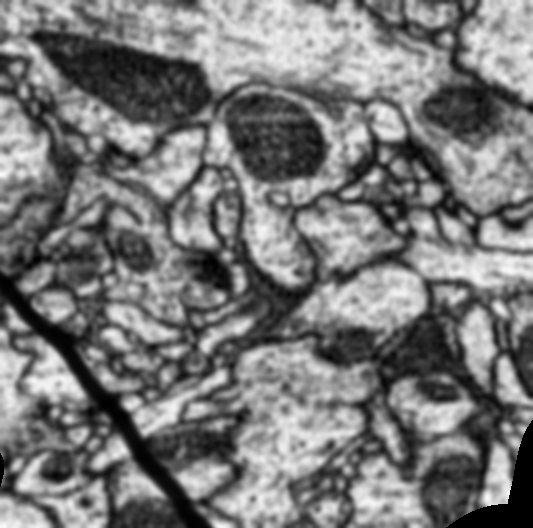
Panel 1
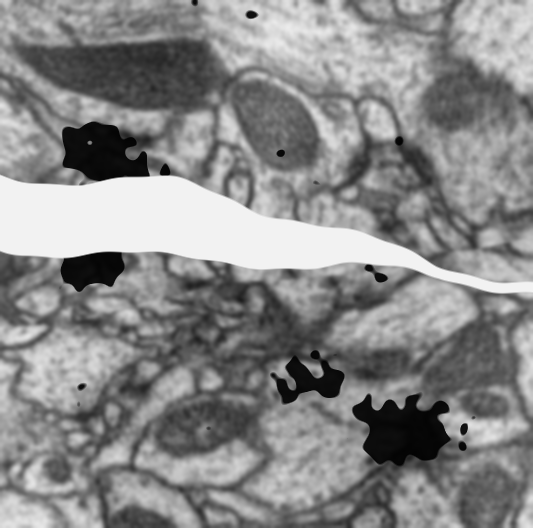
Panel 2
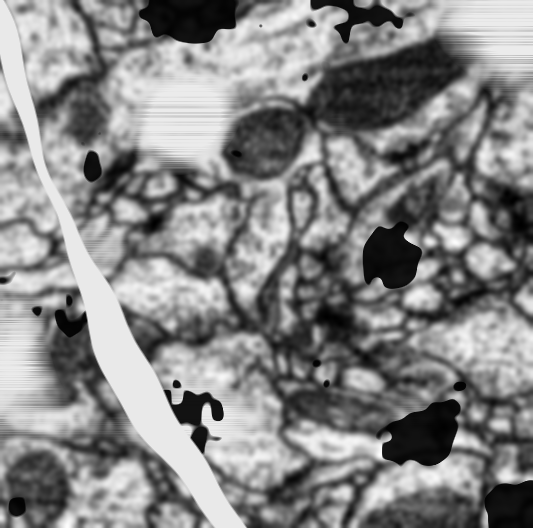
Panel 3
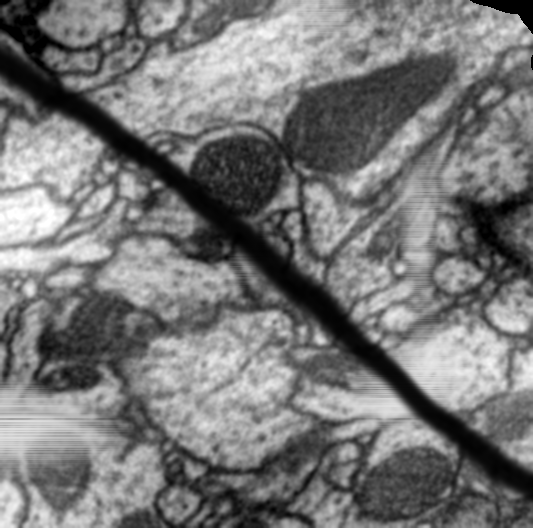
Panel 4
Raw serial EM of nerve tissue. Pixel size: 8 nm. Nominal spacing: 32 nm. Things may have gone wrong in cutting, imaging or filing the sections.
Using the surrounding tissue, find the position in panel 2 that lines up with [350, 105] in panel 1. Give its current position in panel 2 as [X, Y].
[341, 103]

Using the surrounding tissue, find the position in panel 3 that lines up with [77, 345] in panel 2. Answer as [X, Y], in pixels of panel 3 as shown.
[483, 323]

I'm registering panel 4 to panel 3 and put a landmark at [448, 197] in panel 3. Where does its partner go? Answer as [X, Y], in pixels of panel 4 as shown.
[416, 223]

